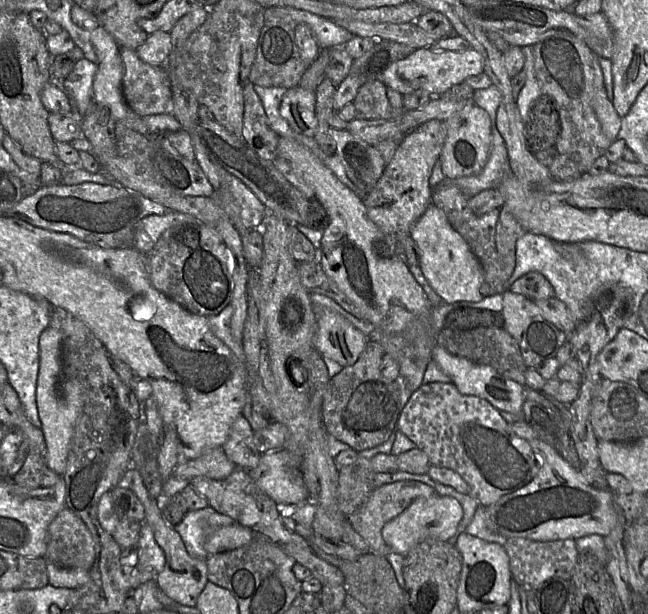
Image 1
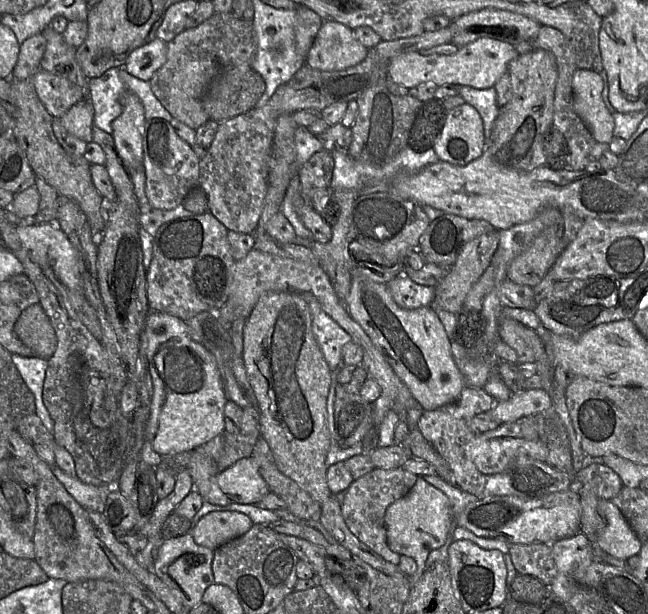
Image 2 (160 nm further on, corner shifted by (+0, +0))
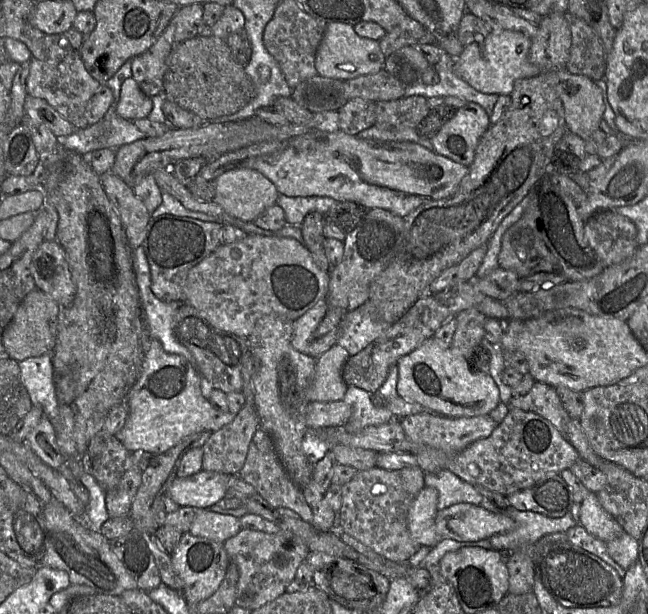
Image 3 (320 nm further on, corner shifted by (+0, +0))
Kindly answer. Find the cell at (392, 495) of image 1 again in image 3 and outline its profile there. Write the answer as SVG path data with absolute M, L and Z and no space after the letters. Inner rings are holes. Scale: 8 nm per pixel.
M418 466L399 470L373 467L358 471L350 481L341 486L341 508L337 532L345 532L384 558L407 563L408 559L420 548L409 533L407 520L411 504L425 487L424 475L424 471Z

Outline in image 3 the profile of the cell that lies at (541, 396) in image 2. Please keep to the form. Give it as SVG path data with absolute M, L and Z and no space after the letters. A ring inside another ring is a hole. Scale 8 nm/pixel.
M418 413L399 419L402 428L413 442L427 446L416 455L418 467L424 473L446 469L446 463L471 443L489 436L499 423L488 415L475 417L448 417L437 413Z

